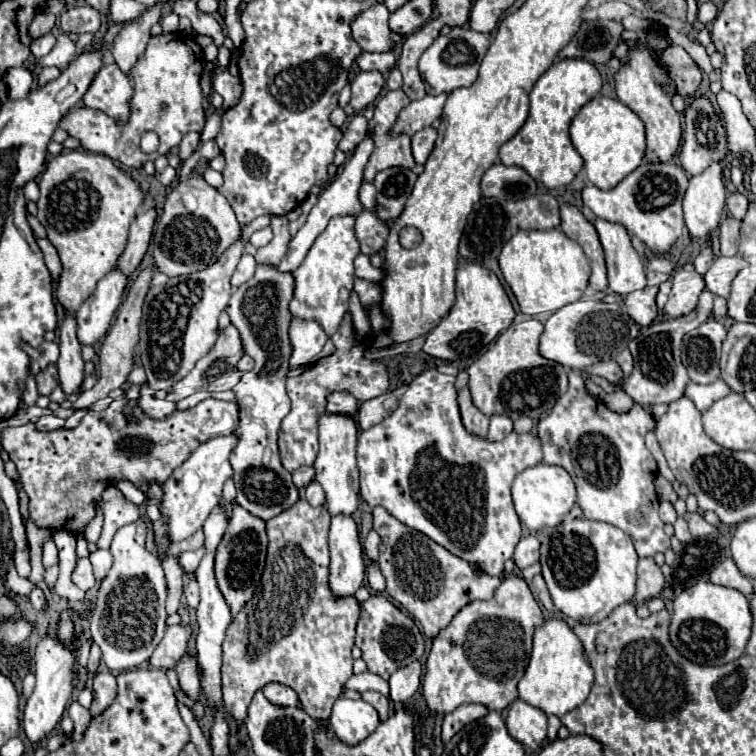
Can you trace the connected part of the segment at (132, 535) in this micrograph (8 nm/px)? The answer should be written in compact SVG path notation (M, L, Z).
M136 520L122 526L112 540L114 564L100 582L90 616L90 636L102 650L110 670L132 670L144 666L160 644L166 628L166 578L160 560L146 550L146 522Z

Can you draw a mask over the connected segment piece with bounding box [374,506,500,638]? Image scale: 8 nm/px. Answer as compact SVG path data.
M382 506L374 508L374 530L382 538L380 544L380 572L386 578L386 592L398 602L424 630L426 636L434 638L446 628L452 618L474 600L490 600L500 586L500 578L480 572L458 556L438 546L426 534L402 524Z

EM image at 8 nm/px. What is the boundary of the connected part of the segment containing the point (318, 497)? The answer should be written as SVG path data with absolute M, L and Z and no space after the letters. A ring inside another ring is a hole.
M312 480L312 482L306 486L304 496L306 496L306 500L308 500L310 506L322 506L322 504L326 502L326 494L324 494L322 486L320 486L316 480Z

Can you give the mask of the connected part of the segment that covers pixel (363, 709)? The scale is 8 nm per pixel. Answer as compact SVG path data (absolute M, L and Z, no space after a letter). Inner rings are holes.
M338 698L332 708L330 724L342 742L358 744L376 730L380 718L376 708L364 700Z

